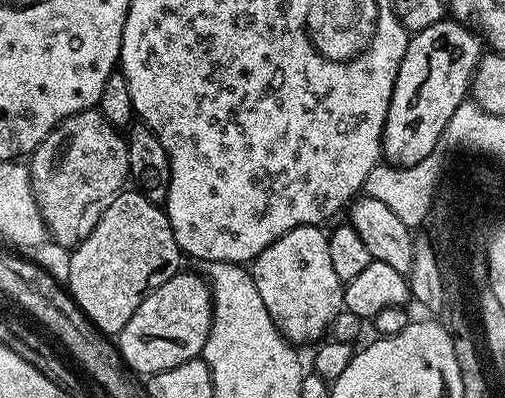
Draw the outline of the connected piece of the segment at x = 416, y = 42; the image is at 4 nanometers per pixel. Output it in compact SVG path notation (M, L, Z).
M452 18L435 22L435 26L427 26L427 30L410 35L403 62L399 66L399 74L395 78L391 106L387 106L387 122L383 126L381 139L384 163L397 165L398 168L411 167L423 162L423 158L435 151L441 143L441 135L447 122L451 122L451 114L455 114L458 106L470 95L473 71L481 61L482 55L482 37L474 29L466 28Z

